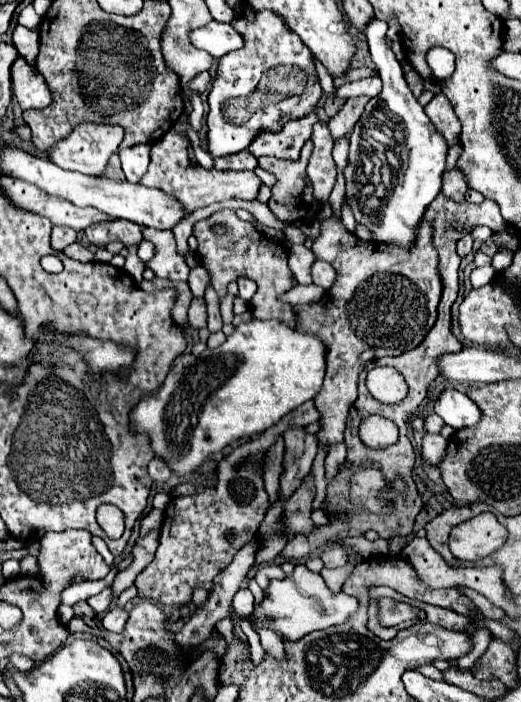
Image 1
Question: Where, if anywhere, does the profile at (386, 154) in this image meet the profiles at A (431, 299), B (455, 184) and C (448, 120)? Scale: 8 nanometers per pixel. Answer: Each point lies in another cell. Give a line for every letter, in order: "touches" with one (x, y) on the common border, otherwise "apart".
A: touches (397, 245)
B: touches (442, 182)
C: touches (436, 128)

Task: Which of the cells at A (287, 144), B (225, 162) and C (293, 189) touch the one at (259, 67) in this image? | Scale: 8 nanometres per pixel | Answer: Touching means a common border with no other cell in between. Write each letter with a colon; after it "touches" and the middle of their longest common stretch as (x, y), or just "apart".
A: touches (279, 129)
B: touches (231, 153)
C: apart

